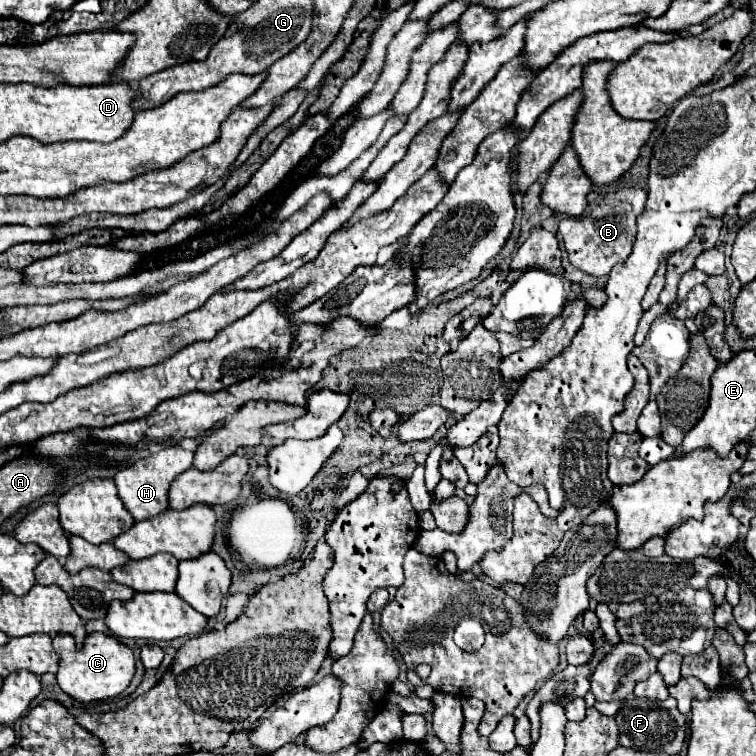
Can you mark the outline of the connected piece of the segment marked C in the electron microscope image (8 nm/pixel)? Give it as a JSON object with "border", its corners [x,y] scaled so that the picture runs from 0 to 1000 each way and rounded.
{"border":[[[123,836],[115,839],[112,852],[107,860],[99,857],[99,847],[91,839],[75,839],[70,844],[70,857],[78,865],[78,886],[75,886],[75,905],[83,915],[104,929],[123,929],[123,926],[142,926],[147,921],[160,918],[176,892],[179,892],[179,870],[171,854],[157,849],[152,841]]]}

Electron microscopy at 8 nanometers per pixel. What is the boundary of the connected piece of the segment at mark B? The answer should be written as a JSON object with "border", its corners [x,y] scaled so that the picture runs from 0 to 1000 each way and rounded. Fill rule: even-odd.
{"border":[[[824,249],[811,257],[803,257],[795,270],[771,288],[745,288],[739,294],[739,307],[747,320],[747,331],[753,336],[753,347],[782,362],[782,365],[803,365],[808,354],[824,347],[835,336],[835,325],[840,317],[840,288],[851,280],[856,267],[856,254],[848,249]]]}

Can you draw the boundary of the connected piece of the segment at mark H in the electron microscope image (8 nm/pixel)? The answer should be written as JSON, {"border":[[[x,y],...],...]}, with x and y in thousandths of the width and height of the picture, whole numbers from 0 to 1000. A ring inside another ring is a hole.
{"border":[[[229,587],[229,590],[208,593],[202,601],[176,611],[168,619],[157,619],[149,635],[152,635],[155,653],[157,653],[160,664],[163,664],[163,669],[173,677],[173,683],[179,688],[194,688],[194,685],[202,685],[202,683],[218,677],[224,672],[221,651],[224,651],[226,635],[234,627],[253,619],[253,611],[255,611],[255,598],[239,593],[237,587]]]}

